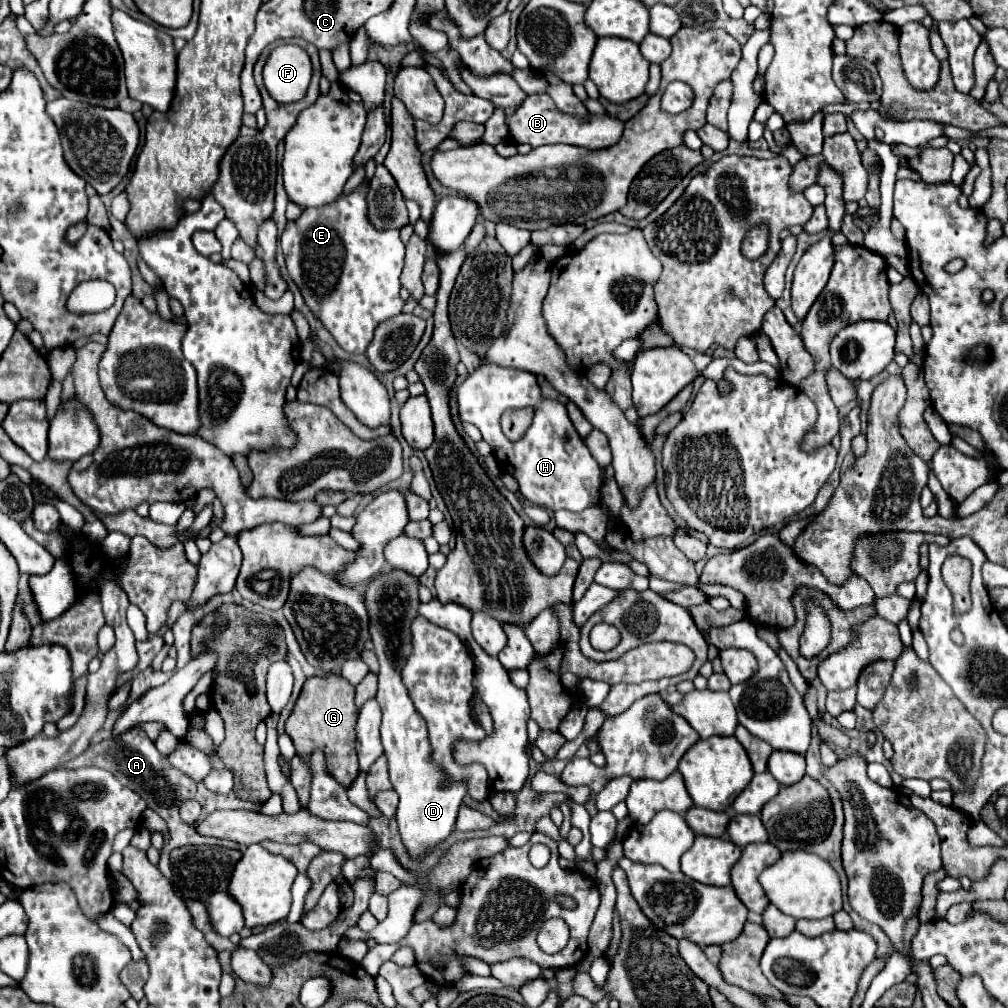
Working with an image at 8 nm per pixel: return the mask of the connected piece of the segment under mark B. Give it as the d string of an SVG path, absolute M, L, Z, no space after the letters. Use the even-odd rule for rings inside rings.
M532 94L528 96L520 108L516 108L514 114L506 116L506 126L508 126L508 134L516 144L530 144L532 148L542 146L542 144L574 144L574 146L584 146L590 150L596 148L608 148L614 146L624 130L624 123L610 116L610 114L594 114L594 116L586 116L586 118L576 118L576 116L568 116L556 110L556 104L552 102L552 98L548 98L546 94Z

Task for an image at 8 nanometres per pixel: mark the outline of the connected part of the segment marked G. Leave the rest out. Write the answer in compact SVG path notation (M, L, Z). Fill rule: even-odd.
M328 674L322 678L314 676L304 682L294 710L286 720L286 734L292 738L296 754L308 762L308 754L312 750L324 750L328 770L342 786L350 786L358 772L358 758L354 748L356 712L358 708L354 706L354 686L348 684L342 674Z

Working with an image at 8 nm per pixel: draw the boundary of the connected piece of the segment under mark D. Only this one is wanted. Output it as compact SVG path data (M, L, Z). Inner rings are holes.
M384 570L370 580L364 594L370 618L370 640L374 642L374 652L380 664L376 700L382 708L382 746L388 760L390 782L400 796L396 822L400 828L402 844L406 846L406 852L412 860L422 860L450 836L458 808L466 794L464 784L450 784L430 760L432 750L428 748L428 730L424 726L424 718L416 712L402 682L402 666L412 654L410 624L418 616L418 588L420 580L416 576L404 570ZM440 784L446 784L448 790L442 790Z

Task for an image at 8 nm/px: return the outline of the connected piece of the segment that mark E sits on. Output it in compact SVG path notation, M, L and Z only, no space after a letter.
M358 186L352 194L340 196L340 198L334 200L332 204L326 204L326 206L322 206L322 208L318 208L318 210L316 210L316 208L306 208L298 220L286 224L286 230L284 230L284 234L282 234L282 250L284 250L286 268L288 268L290 278L292 278L292 280L296 282L296 286L300 288L300 292L302 292L302 296L304 296L308 308L312 310L312 314L314 314L316 318L320 318L320 322L322 322L322 324L326 326L326 330L334 336L334 340L338 342L338 346L340 346L342 350L346 350L346 352L350 352L350 354L364 354L366 348L368 348L368 344L370 344L370 340L372 340L372 334L374 334L376 326L378 326L380 322L386 322L388 318L392 318L392 316L396 316L396 314L402 312L404 300L400 298L398 290L400 290L400 274L402 274L402 268L404 268L404 244L402 244L402 240L400 240L400 236L398 236L396 230L378 232L378 230L368 222L368 218L366 218L366 186Z

